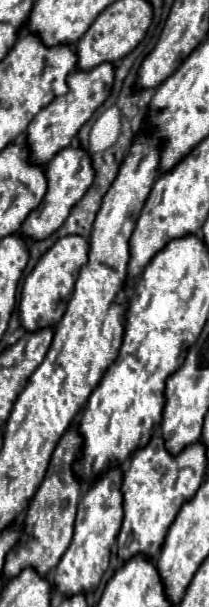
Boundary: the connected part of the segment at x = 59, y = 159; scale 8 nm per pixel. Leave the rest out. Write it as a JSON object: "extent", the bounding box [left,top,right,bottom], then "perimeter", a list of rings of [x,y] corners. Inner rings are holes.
{"extent":[20,147,94,241],"perimeter":[[[80,147],[62,149],[46,165],[44,173],[46,173],[46,181],[48,181],[46,195],[44,195],[42,203],[26,217],[26,221],[20,227],[20,235],[24,239],[32,239],[32,241],[42,241],[42,239],[50,237],[66,221],[70,209],[82,199],[82,195],[88,191],[88,187],[94,181],[94,169],[92,169],[92,163],[90,163],[90,155],[88,155],[88,151],[84,151]]]}

